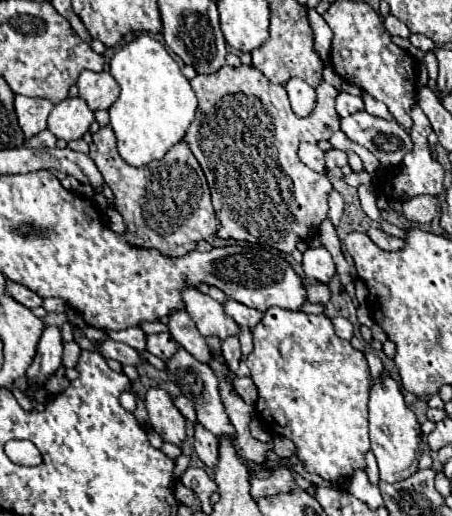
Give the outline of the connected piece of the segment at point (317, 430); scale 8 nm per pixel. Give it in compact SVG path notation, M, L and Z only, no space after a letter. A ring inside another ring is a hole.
M269 308L253 328L253 352L245 364L257 386L257 416L275 436L293 440L303 470L337 482L365 466L369 446L367 400L371 376L365 354L333 332L327 316Z

